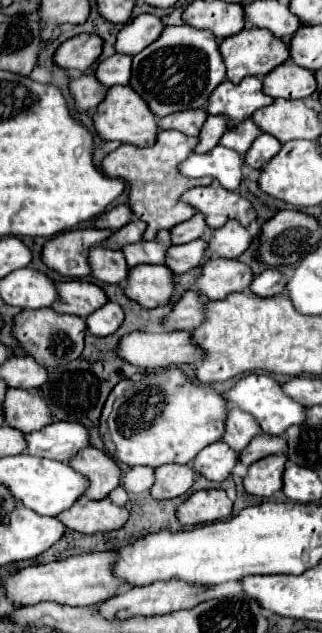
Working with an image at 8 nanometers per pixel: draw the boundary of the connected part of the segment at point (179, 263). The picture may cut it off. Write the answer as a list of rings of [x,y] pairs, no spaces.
[[[202,239],[184,243],[184,245],[172,245],[168,249],[168,253],[166,253],[166,263],[164,265],[168,265],[168,269],[174,275],[186,273],[186,271],[190,271],[190,269],[200,265],[200,261],[206,255],[204,251],[206,251],[206,243]]]

